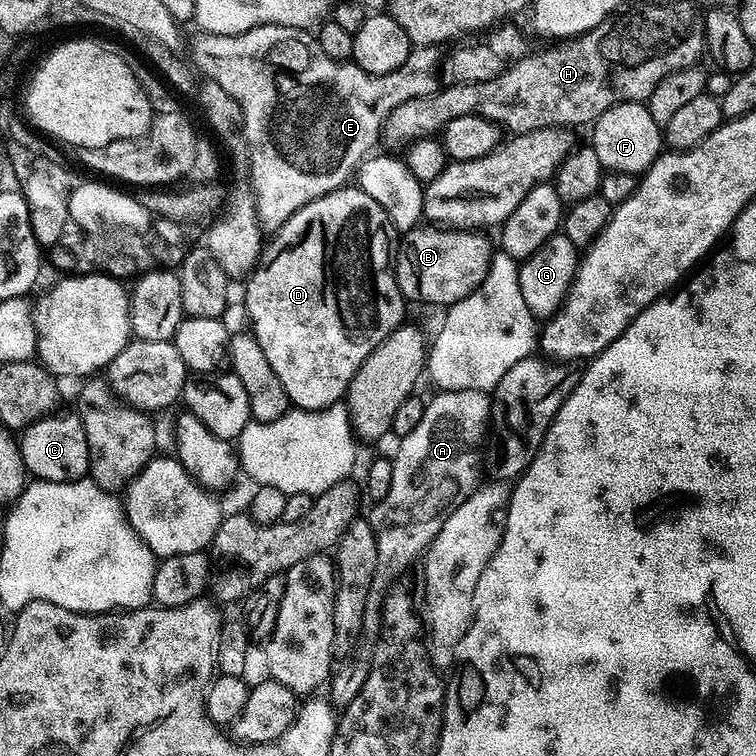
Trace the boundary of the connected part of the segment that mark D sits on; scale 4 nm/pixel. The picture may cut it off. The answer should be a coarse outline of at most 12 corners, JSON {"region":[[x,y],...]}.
{"region":[[302,206],[242,302],[288,399],[341,403],[399,324],[388,216]]}

